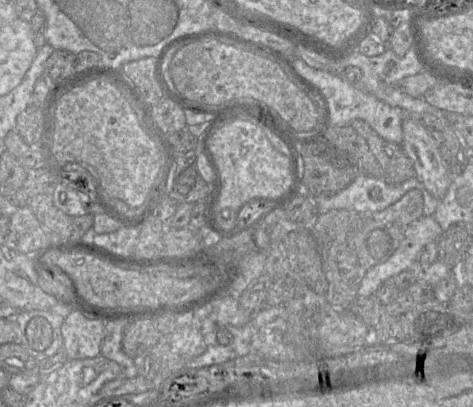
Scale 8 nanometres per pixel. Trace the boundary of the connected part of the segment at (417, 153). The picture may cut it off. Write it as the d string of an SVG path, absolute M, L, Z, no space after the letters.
M406 114L402 122L401 147L412 161L415 178L435 199L444 197L452 174L445 166L437 143L418 117Z

